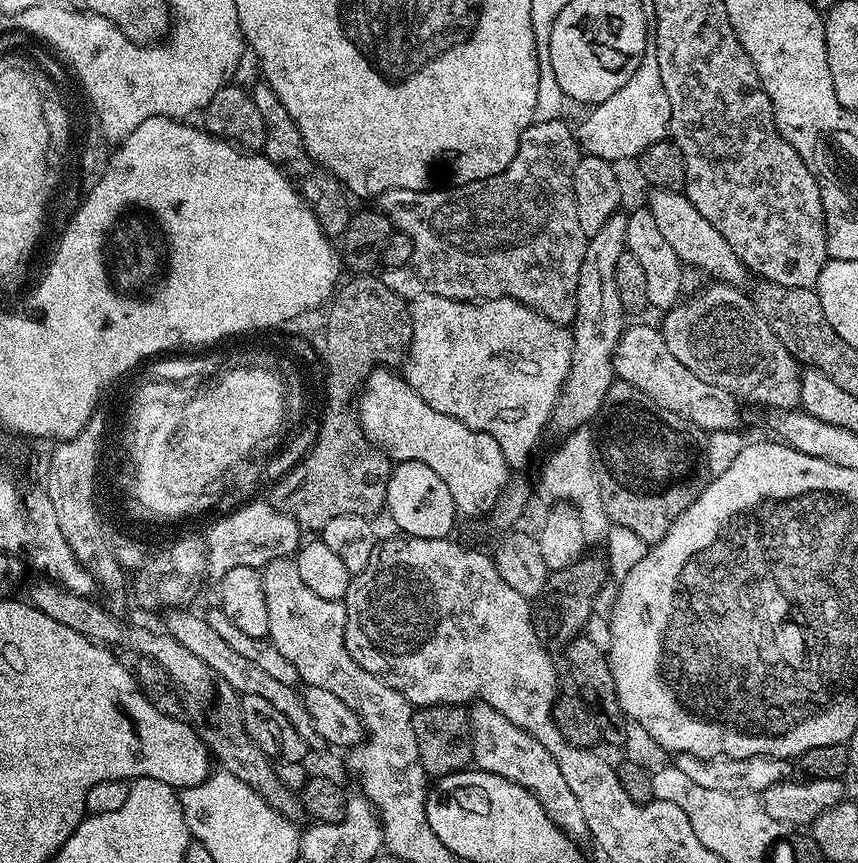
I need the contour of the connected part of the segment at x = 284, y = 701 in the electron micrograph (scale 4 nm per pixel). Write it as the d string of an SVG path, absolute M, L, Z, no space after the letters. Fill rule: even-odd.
M172 610L165 616L168 617L165 618L163 627L169 634L178 642L182 642L182 646L186 646L186 650L190 650L190 654L202 658L202 662L206 662L206 666L210 666L210 670L214 670L222 678L226 678L226 682L230 682L230 686L234 686L234 690L241 696L258 694L260 698L266 698L268 702L278 706L278 710L282 710L282 714L286 714L286 718L290 718L290 726L294 726L294 730L298 730L298 734L303 740L311 741L316 736L310 714L306 714L304 697L293 685L278 682L278 678L266 674L261 667L254 666L254 662L242 658L242 654L232 652L230 646L226 646L226 642L222 642L222 638L218 638L218 634L214 634L214 630L210 630L207 619L203 615L195 616L192 610Z

